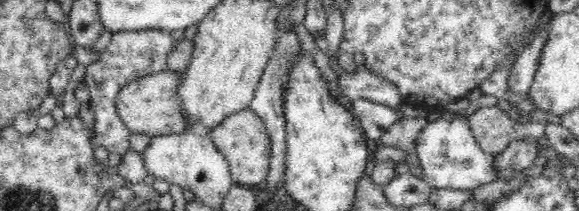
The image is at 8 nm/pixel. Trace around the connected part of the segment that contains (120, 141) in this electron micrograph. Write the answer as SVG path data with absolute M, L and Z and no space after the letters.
M148 29L113 33L109 46L99 54L99 66L103 66L103 72L91 72L91 66L87 65L87 76L84 76L83 82L90 92L89 105L94 112L95 122L91 129L94 148L100 145L108 149L109 153L121 156L130 149L130 136L133 132L119 116L116 98L130 82L169 69L167 59L179 42L171 36L171 32Z

